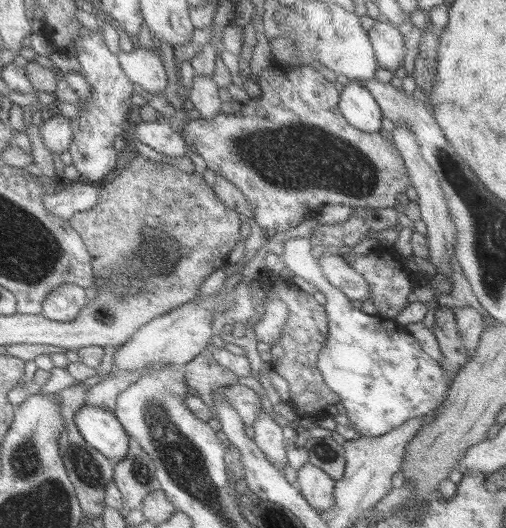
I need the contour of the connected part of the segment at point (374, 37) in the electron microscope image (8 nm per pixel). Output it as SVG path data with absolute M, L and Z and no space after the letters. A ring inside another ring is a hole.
M377 20L367 33L378 67L396 72L406 55L404 37L398 27Z

